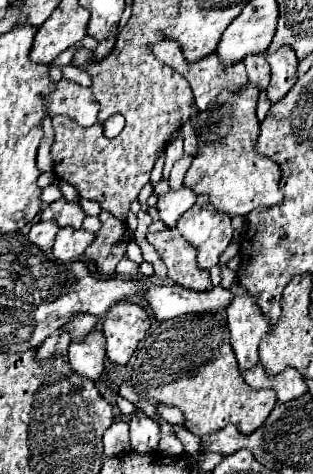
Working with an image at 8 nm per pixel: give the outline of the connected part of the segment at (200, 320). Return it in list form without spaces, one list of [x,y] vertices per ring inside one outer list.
[[[222,311],[218,313],[192,313],[192,315],[182,315],[170,321],[164,321],[158,325],[158,329],[150,329],[146,333],[146,339],[138,345],[138,351],[130,357],[130,363],[126,363],[126,383],[132,385],[132,389],[142,395],[146,401],[154,403],[164,403],[178,407],[184,413],[186,427],[200,437],[210,435],[218,427],[222,429],[228,423],[234,423],[240,433],[250,435],[256,431],[270,411],[276,405],[276,393],[272,389],[262,389],[262,391],[252,391],[236,365],[236,357],[230,345],[230,331],[226,325],[226,315]]]

